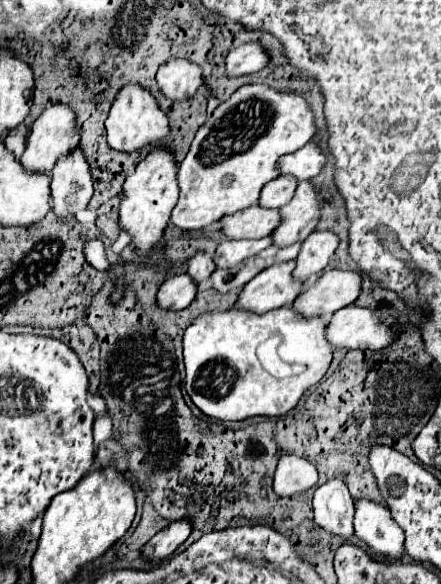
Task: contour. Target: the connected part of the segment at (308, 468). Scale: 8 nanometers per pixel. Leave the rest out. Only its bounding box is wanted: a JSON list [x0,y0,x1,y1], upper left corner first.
[275,456,319,496]

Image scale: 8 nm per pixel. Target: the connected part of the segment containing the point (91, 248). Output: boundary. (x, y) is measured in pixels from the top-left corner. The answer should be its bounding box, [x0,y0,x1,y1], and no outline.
[85,240,109,270]

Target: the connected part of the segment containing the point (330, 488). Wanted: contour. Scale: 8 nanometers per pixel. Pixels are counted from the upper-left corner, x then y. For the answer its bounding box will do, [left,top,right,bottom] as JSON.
[313,478,355,538]

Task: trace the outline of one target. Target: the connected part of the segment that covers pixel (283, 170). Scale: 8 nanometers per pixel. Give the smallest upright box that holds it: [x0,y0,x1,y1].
[279,144,327,182]

